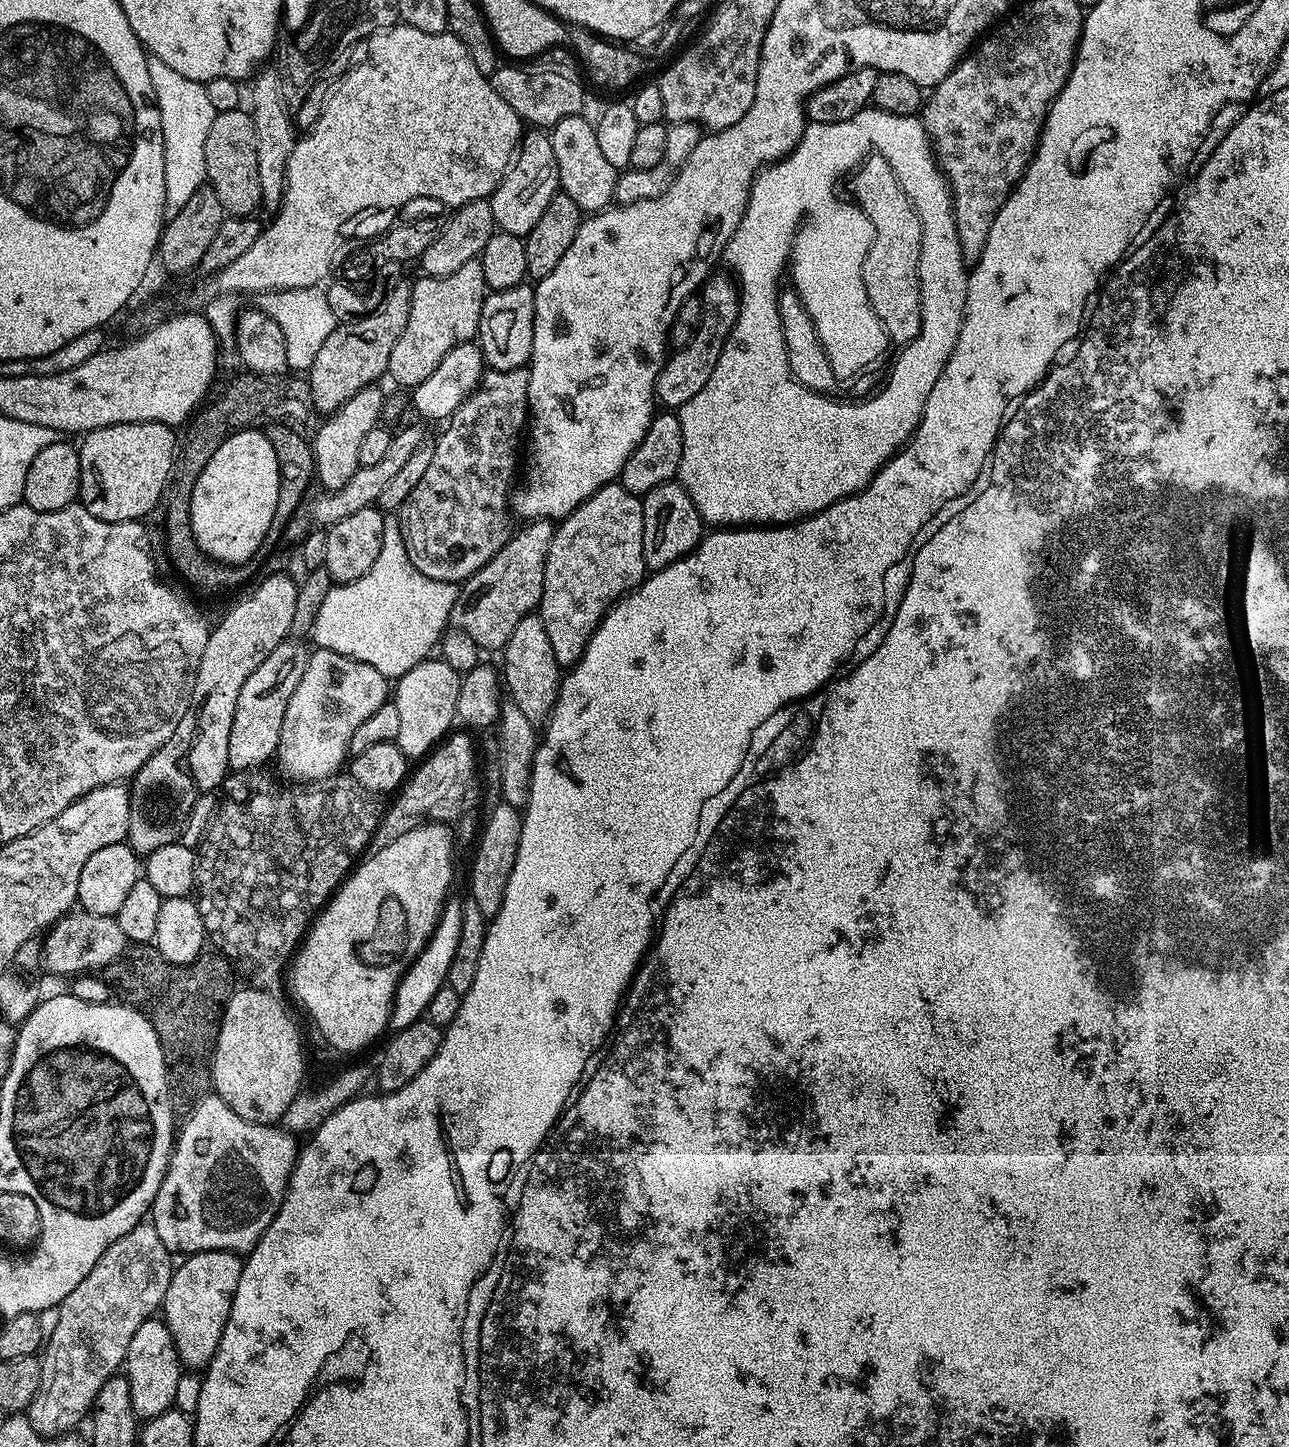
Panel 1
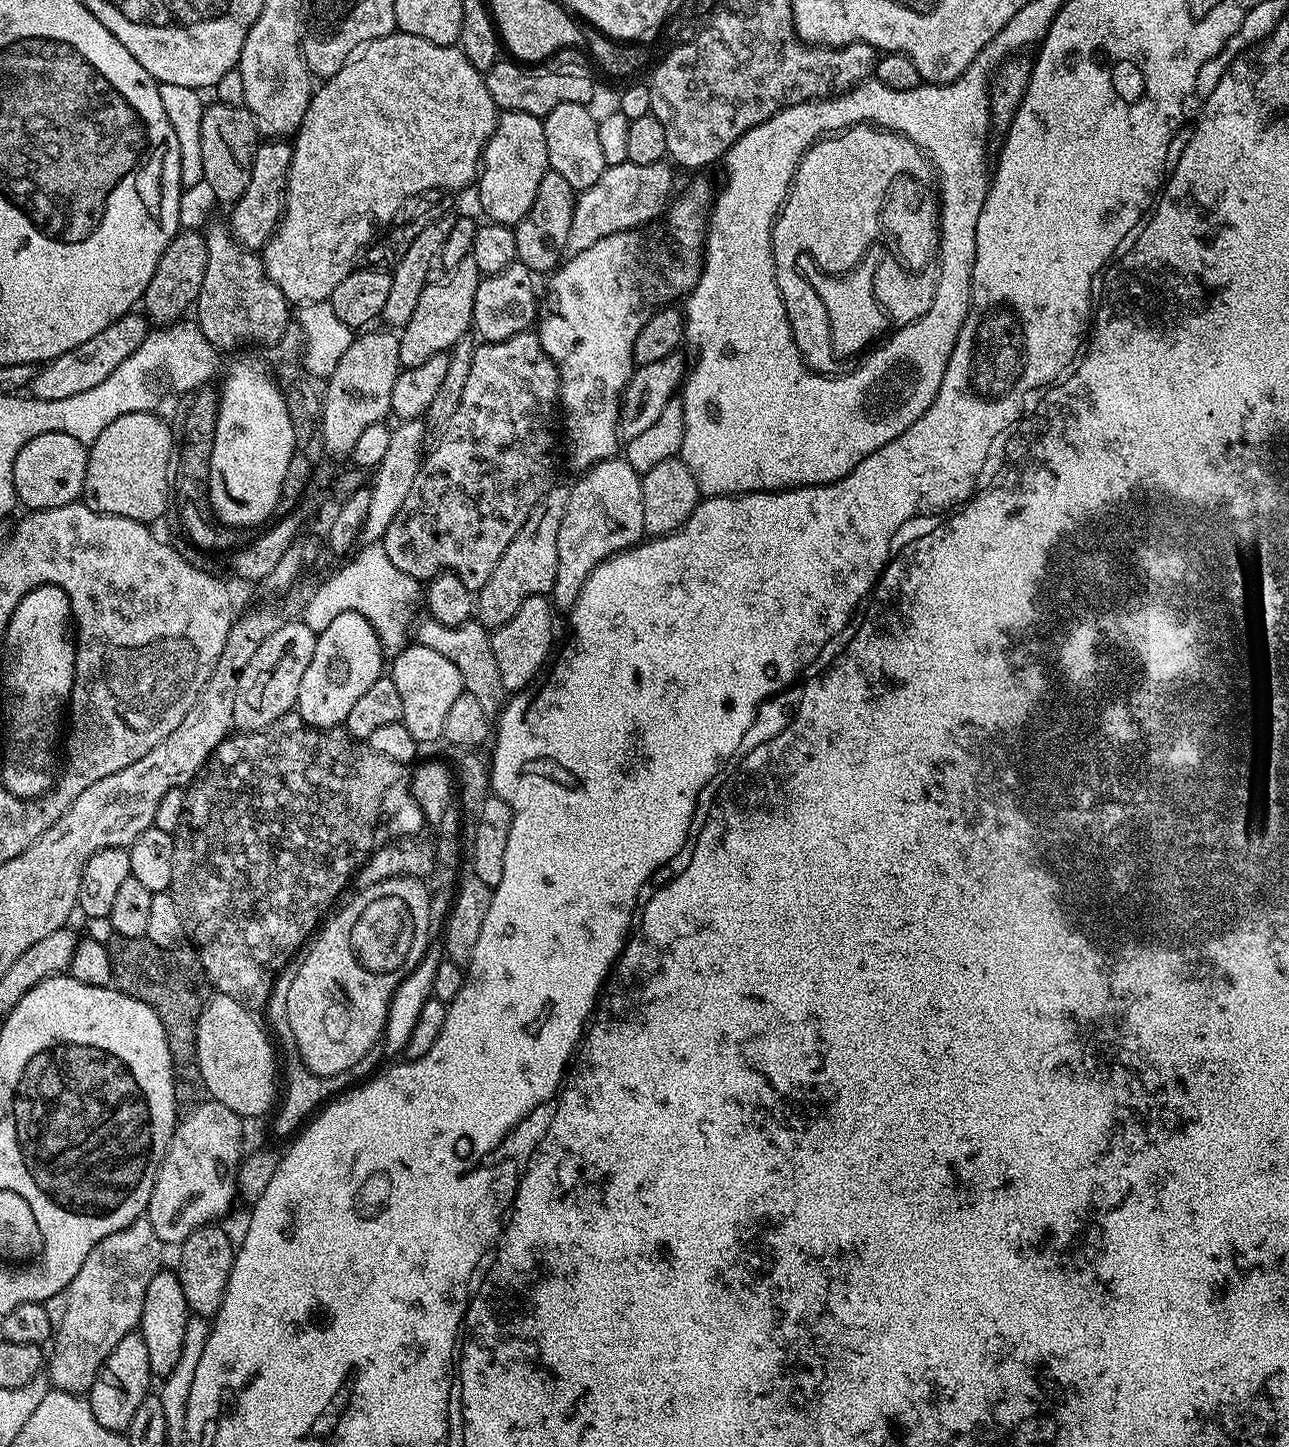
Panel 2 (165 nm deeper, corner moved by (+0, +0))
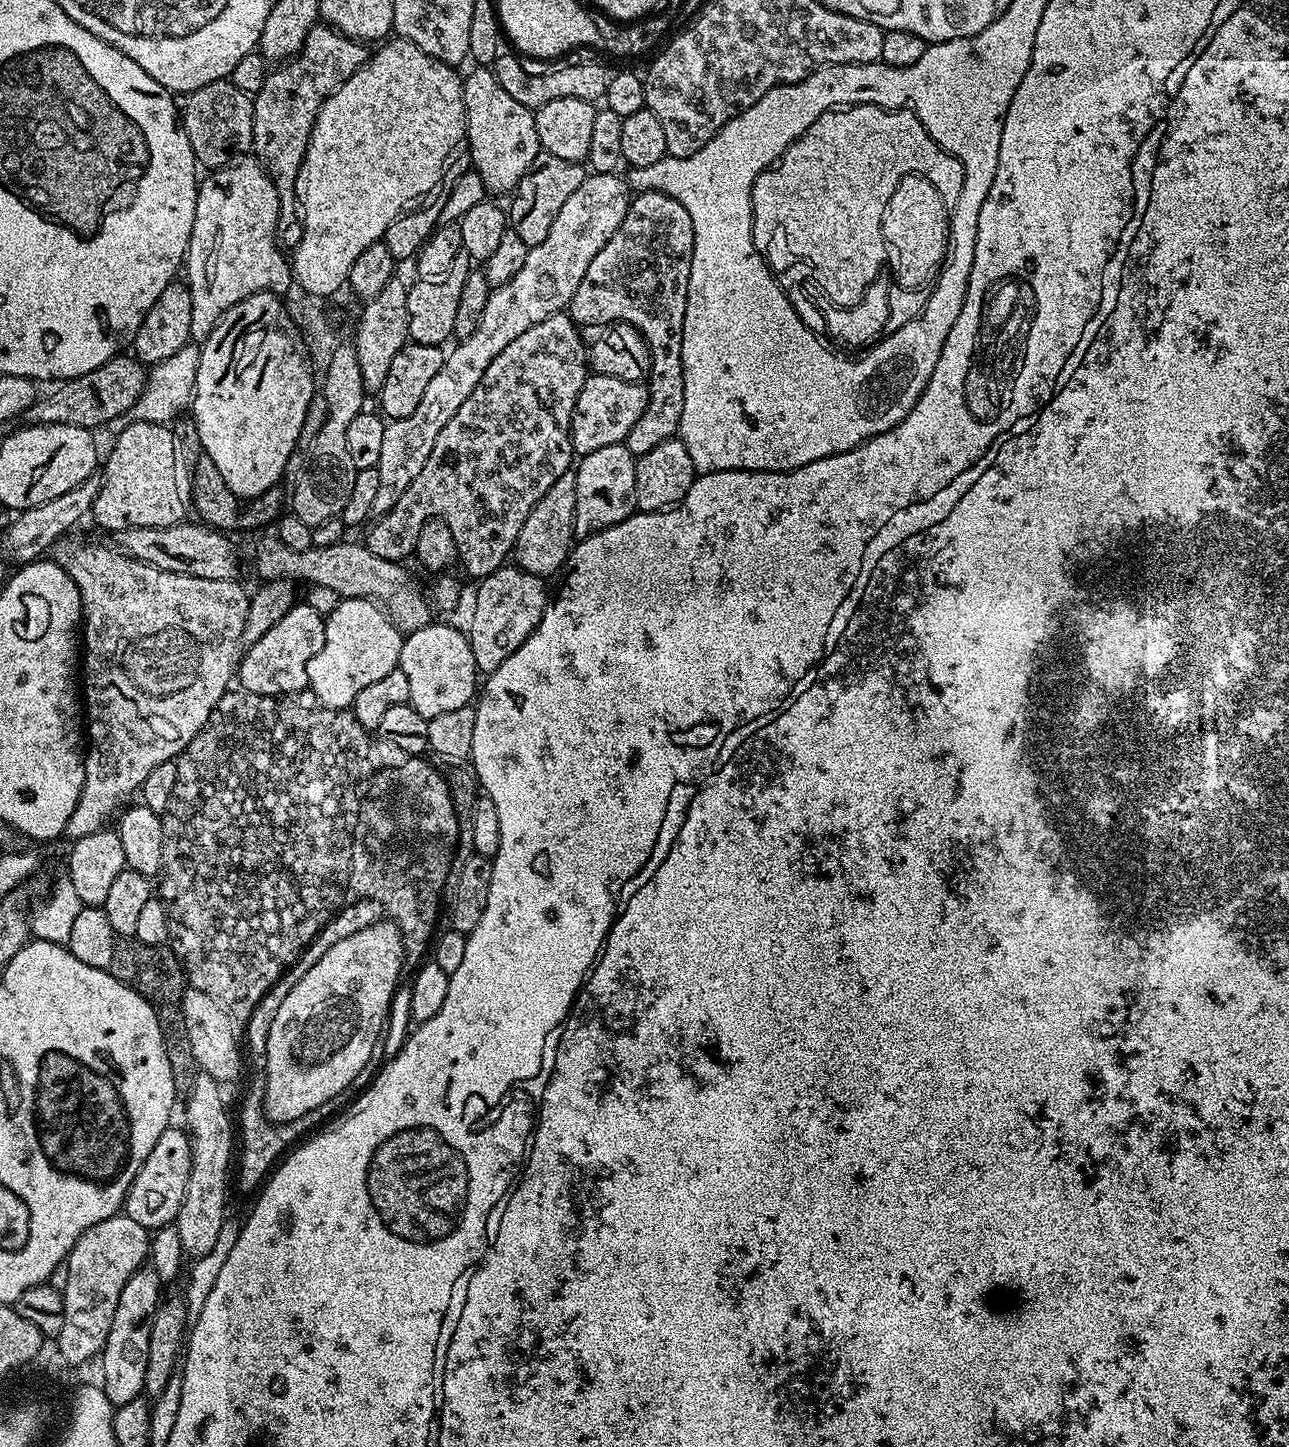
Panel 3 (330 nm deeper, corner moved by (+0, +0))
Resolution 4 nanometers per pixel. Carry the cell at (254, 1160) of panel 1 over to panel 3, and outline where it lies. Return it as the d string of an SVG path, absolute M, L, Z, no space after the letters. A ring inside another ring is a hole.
M169 1126L154 1142L154 1150L142 1162L134 1182L124 1197L123 1215L134 1218L138 1226L149 1230L166 1227L175 1221L178 1210L182 1206L182 1198L186 1194L186 1182L190 1178L192 1165L192 1141L183 1127Z

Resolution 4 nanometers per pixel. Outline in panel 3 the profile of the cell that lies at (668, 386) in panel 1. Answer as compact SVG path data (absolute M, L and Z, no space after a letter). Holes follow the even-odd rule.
M589 375L584 381L582 390L578 394L578 402L574 406L572 415L572 451L577 457L590 454L594 450L602 450L602 446L614 446L623 444L625 438L634 427L634 422L642 418L642 412L648 405L648 389L643 383L635 384L626 382L622 378L610 378L609 376Z

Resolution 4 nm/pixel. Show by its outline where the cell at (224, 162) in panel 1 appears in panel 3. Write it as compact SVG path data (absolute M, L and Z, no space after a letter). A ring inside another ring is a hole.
M225 78L223 80L215 80L214 82L210 82L206 86L202 86L198 90L194 90L193 92L187 93L183 97L182 100L182 127L184 129L184 133L186 134L186 138L190 142L190 146L194 150L194 154L196 155L197 165L203 166L205 164L205 169L215 170L217 168L225 168L226 165L233 163L237 158L243 157L245 154L252 152L252 131L254 130L254 114L252 113L252 102L253 97L248 96L242 90L238 90L238 86L234 86L232 84L231 79Z

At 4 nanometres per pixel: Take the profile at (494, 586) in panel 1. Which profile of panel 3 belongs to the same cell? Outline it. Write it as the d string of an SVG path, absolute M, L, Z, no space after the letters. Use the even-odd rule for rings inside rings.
M570 470L542 494L542 498L530 510L530 518L522 525L522 530L516 539L514 549L515 563L522 570L541 578L548 578L551 572L565 567L568 562L568 553L574 547L576 536L576 519L574 518L574 502L578 502L576 493L576 474Z

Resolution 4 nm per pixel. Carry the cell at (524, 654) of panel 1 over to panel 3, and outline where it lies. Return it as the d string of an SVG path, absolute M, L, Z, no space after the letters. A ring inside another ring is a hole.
M519 566L494 570L494 574L483 577L477 584L480 585L476 588L476 605L472 608L472 621L466 627L466 635L474 650L477 673L487 674L498 670L498 666L530 638L550 603L550 592L544 589L545 581L541 577Z

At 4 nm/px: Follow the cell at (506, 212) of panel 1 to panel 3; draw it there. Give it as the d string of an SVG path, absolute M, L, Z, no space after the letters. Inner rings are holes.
M488 66L473 67L473 72L469 76L463 77L464 81L464 109L466 110L466 149L472 155L471 167L482 178L485 193L493 197L511 194L516 191L518 182L530 170L534 158L540 151L540 139L538 138L538 126L536 125L536 113L533 109L522 106L522 102L517 102L498 82L495 71Z

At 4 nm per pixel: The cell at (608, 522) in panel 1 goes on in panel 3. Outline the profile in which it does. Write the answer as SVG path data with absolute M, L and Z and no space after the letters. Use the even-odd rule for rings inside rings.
M625 444L602 446L602 450L579 457L574 468L578 494L578 502L574 502L577 537L590 536L634 515L637 511L634 498L636 461L637 457L630 454Z

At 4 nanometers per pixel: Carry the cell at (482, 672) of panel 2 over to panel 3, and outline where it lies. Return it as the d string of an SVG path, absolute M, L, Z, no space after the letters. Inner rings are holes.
M275 535L268 536L256 548L256 572L261 581L290 580L299 582L306 580L310 586L326 586L334 590L337 598L345 600L375 601L384 613L392 619L395 628L407 634L414 630L422 630L433 623L431 599L424 597L420 584L414 577L408 576L403 563L386 558L378 558L363 543L360 544L328 544L325 548L313 546L308 550L290 550L289 546Z

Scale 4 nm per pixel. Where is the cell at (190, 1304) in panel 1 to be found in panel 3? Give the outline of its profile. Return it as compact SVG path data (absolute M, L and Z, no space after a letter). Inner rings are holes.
M200 1074L186 1098L188 1109L184 1112L183 1123L188 1139L192 1141L192 1165L190 1178L186 1182L186 1194L182 1198L174 1225L181 1238L183 1255L192 1260L202 1258L214 1250L214 1242L218 1242L222 1222L226 1219L224 1207L228 1204L228 1163L234 1160L234 1120L228 1117L228 1108L224 1105L220 1088L221 1081Z

